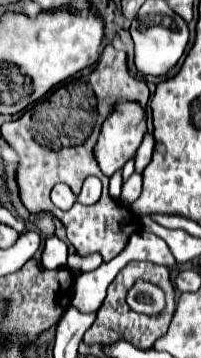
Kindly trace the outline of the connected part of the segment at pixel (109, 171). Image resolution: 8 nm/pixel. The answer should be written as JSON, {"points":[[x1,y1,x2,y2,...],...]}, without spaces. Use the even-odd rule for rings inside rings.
{"points":[[117,101,113,111,109,113,109,117,103,121,101,133,99,133,99,139,97,139,97,145,95,145,95,159,99,163,99,169,107,177,111,177,115,171,123,169,123,165,129,159,135,157,135,151,141,145,145,133,147,133,145,109,141,109,141,105,135,103,135,101]]}

